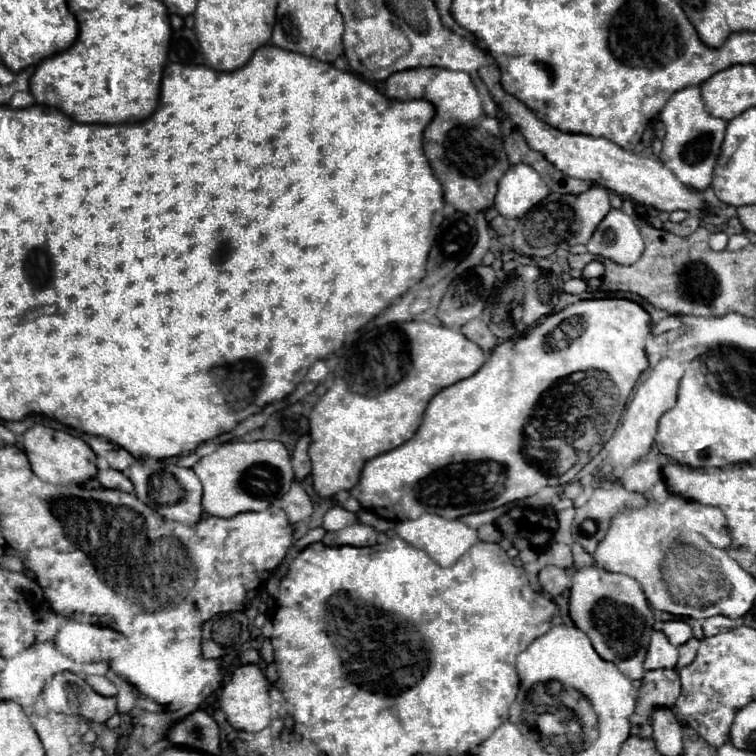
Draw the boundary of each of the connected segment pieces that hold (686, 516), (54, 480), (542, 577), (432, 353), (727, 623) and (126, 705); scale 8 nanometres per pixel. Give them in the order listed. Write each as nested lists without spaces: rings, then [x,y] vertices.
[[[690,500],[684,504],[680,512],[682,512],[682,522],[688,530],[702,534],[716,548],[730,548],[732,542],[730,528],[720,508]]]
[[[44,424],[30,426],[22,434],[22,438],[24,438],[24,452],[28,456],[28,462],[34,470],[34,474],[38,478],[42,478],[44,482],[50,482],[50,484],[84,484],[88,478],[96,476],[96,456],[86,446],[86,442],[82,442],[80,438],[76,438],[64,430],[48,428]]]
[[[546,566],[538,574],[540,590],[550,594],[550,596],[554,596],[554,598],[568,588],[568,582],[570,582],[568,572],[562,570],[562,568],[556,568],[556,566]]]
[[[410,320],[400,324],[378,326],[354,338],[344,350],[340,364],[334,370],[334,384],[318,400],[310,412],[310,462],[314,488],[320,496],[334,496],[340,490],[350,490],[356,484],[358,472],[366,460],[384,454],[410,440],[422,420],[428,400],[446,386],[452,386],[472,376],[486,360],[484,350],[470,342],[458,328]]]
[[[712,616],[712,618],[702,620],[702,632],[704,632],[704,636],[714,636],[714,634],[720,634],[720,632],[726,632],[726,630],[736,628],[736,624],[738,622],[732,620],[732,618]]]
[[[122,684],[116,694],[116,708],[118,712],[130,712],[136,706],[136,692],[130,684]]]

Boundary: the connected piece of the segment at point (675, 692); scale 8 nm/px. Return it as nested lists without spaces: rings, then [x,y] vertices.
[[[650,670],[644,674],[638,688],[636,714],[630,720],[632,726],[648,722],[648,714],[654,708],[672,708],[680,696],[680,682],[674,670]]]

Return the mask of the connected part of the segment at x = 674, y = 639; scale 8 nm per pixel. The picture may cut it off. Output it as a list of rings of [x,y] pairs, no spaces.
[[[668,620],[662,624],[662,634],[672,646],[680,646],[690,638],[690,628],[682,620]]]

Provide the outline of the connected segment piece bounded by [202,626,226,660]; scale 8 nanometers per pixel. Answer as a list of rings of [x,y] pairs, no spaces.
[[[210,626],[204,628],[204,638],[202,638],[202,656],[204,658],[212,658],[212,660],[218,660],[222,658],[226,652],[210,638]]]

